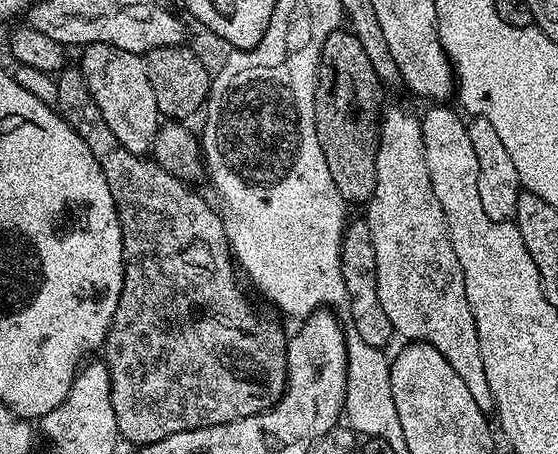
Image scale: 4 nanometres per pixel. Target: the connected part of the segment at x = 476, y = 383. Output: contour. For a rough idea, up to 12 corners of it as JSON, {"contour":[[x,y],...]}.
{"contour":[[384,107],[365,205],[381,306],[495,407],[418,115]]}

